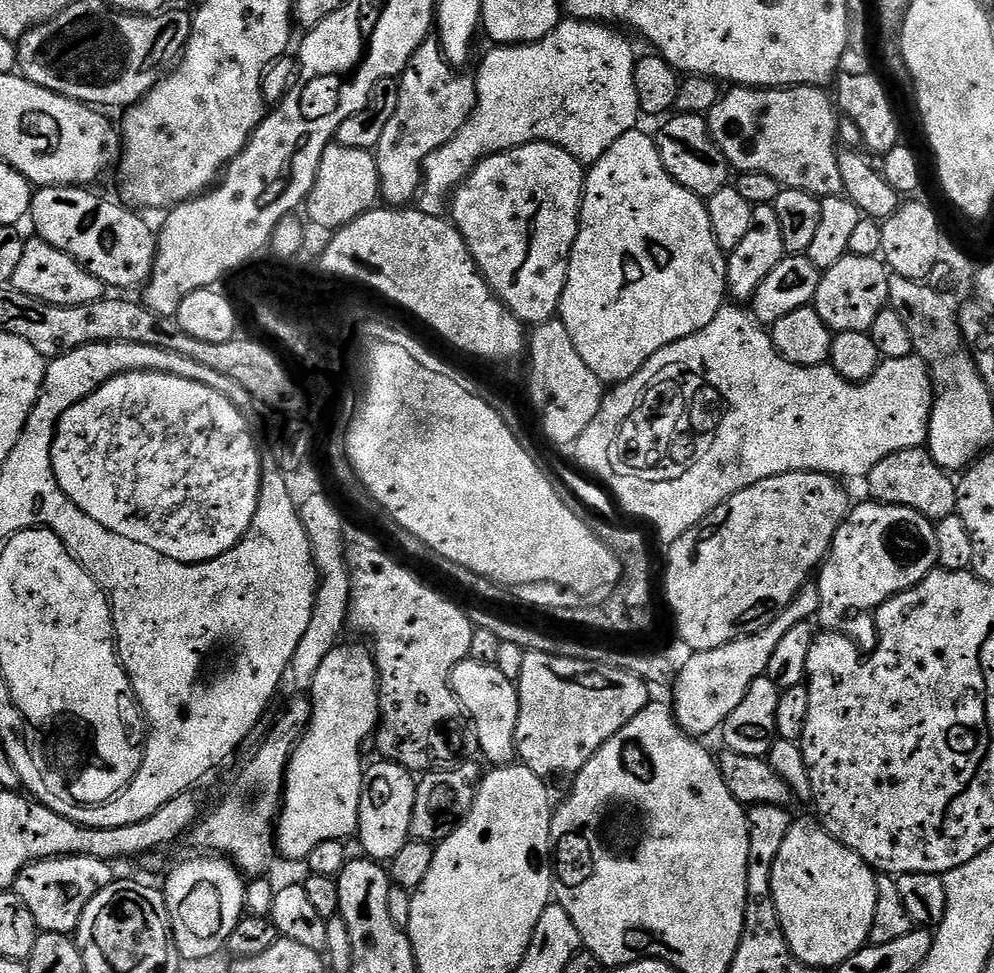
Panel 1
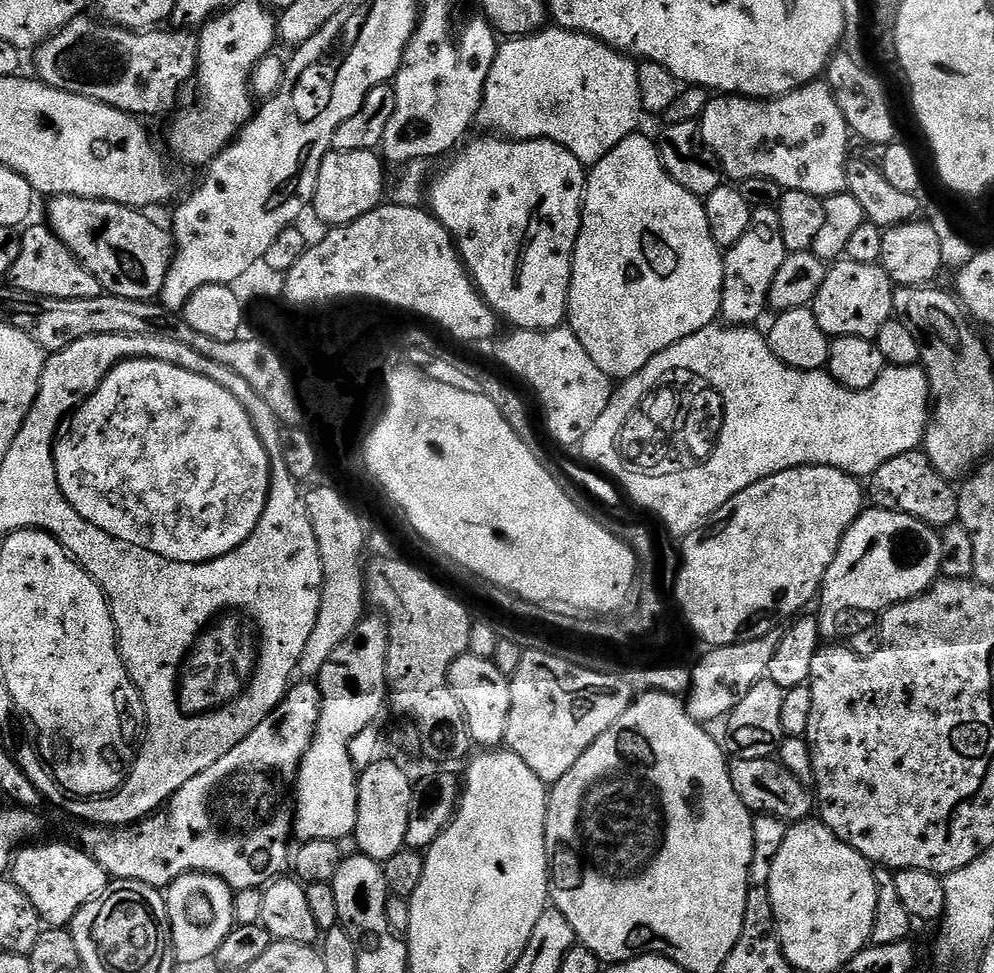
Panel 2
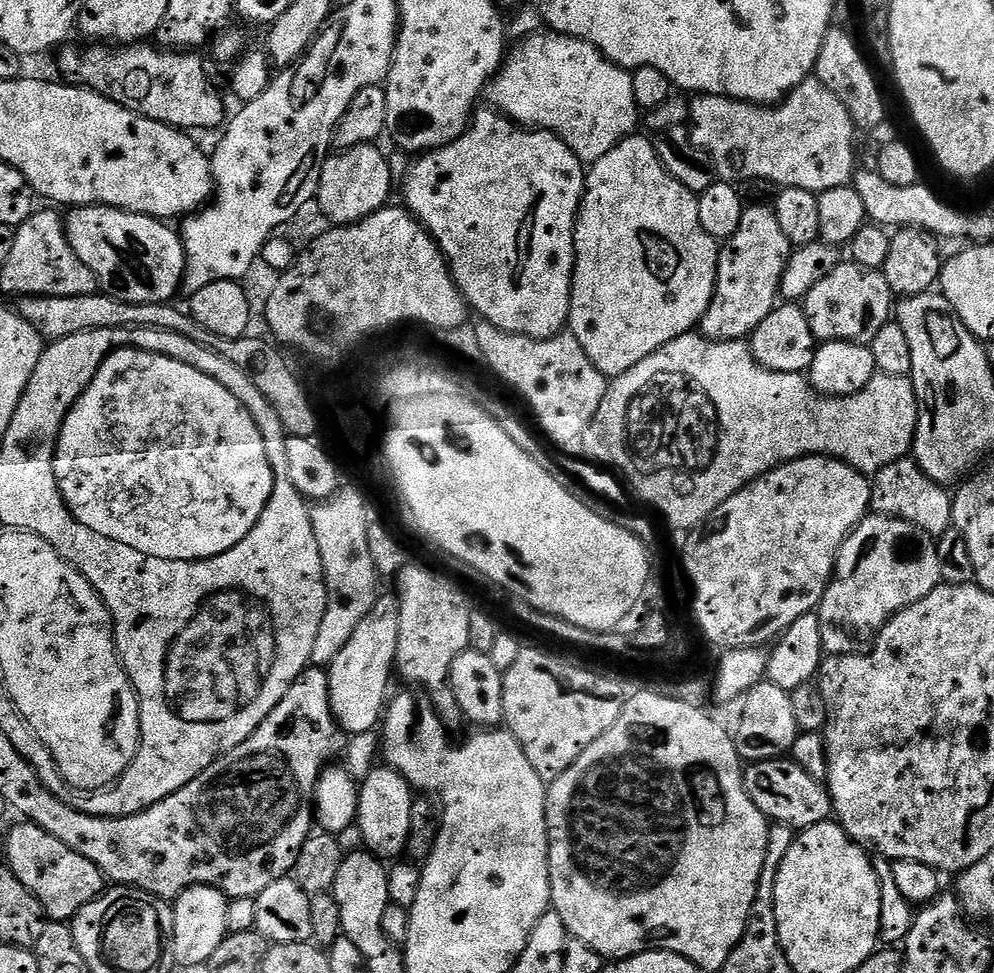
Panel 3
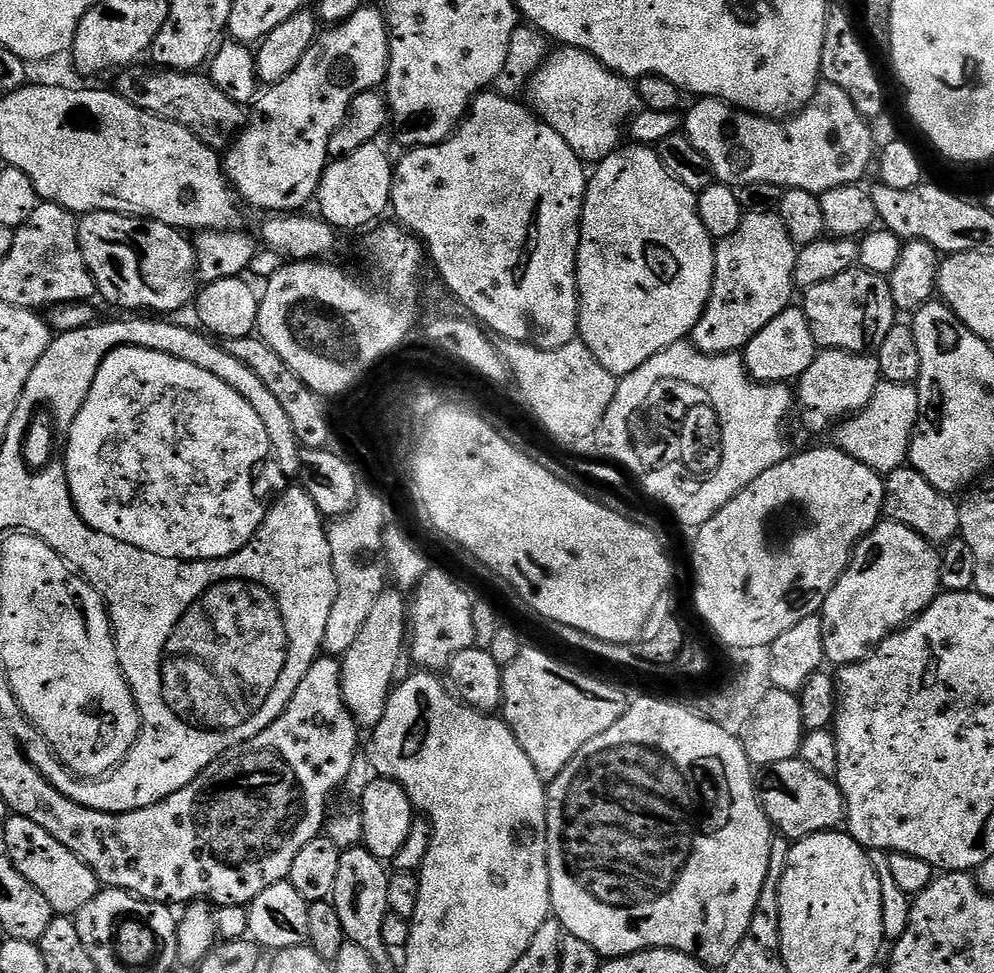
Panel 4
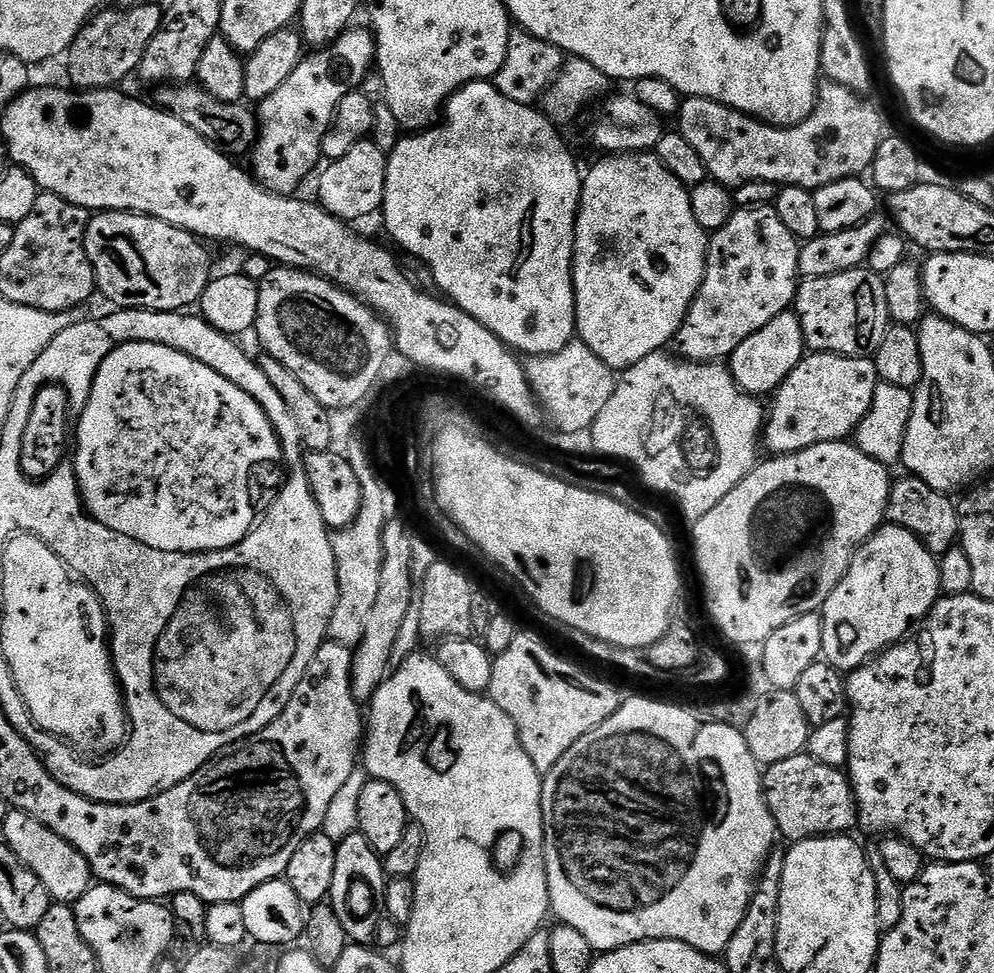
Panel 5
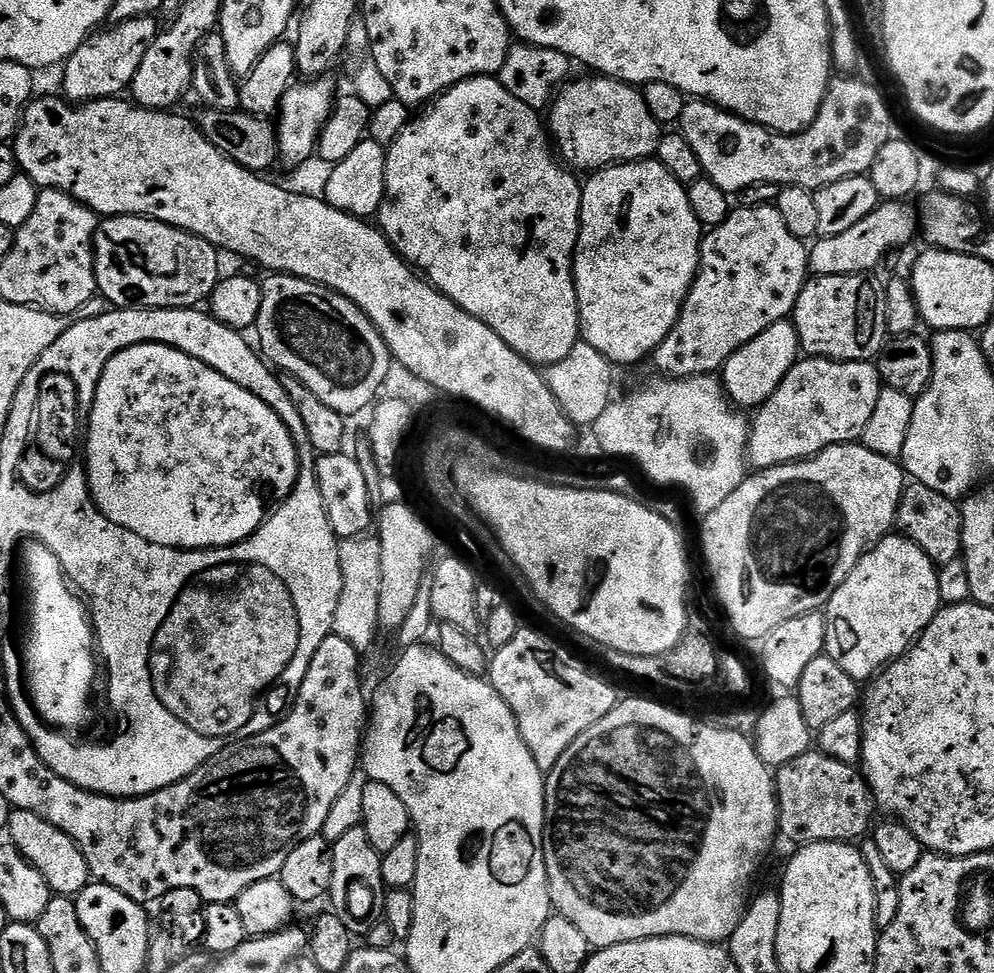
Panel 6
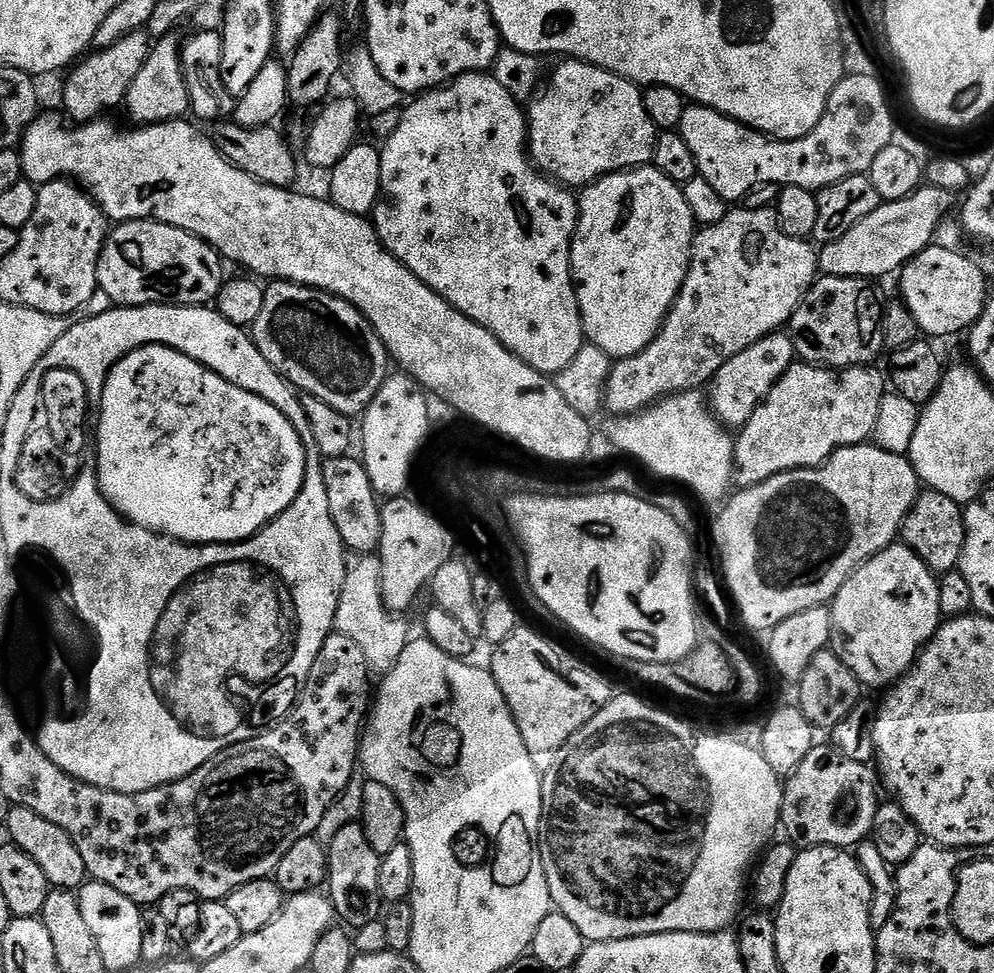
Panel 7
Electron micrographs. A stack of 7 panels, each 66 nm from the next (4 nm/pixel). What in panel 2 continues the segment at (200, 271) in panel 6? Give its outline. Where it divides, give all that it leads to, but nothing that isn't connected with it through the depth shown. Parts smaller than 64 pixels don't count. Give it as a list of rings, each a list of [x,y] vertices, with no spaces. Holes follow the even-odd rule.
[[[54,196],[47,201],[48,217],[46,223],[53,234],[74,253],[78,262],[94,278],[98,278],[101,289],[109,296],[134,298],[135,300],[155,301],[166,282],[166,274],[172,265],[174,241],[167,231],[164,232],[151,220],[151,215],[124,204],[109,200],[91,200],[77,196]]]

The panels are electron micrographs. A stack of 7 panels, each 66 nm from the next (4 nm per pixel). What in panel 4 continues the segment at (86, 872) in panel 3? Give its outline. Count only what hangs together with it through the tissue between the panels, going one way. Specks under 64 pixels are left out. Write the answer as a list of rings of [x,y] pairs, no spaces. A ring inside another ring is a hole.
[[[12,814],[2,825],[2,832],[3,851],[14,862],[14,866],[18,866],[19,872],[43,894],[46,902],[50,902],[53,913],[75,917],[82,906],[86,906],[86,902],[90,902],[101,891],[100,880],[89,864],[82,862],[78,854],[66,850],[66,846],[58,842],[58,838],[46,834],[46,830],[38,826],[38,822],[30,822],[30,818]]]

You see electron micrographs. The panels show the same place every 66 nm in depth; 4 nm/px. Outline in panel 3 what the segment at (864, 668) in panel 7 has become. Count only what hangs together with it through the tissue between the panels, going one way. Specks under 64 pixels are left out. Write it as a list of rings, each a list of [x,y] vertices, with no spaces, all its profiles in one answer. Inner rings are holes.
[[[869,514],[846,538],[842,550],[836,559],[836,572],[828,583],[824,597],[820,599],[820,625],[822,642],[828,656],[842,656],[853,651],[851,632],[855,628],[873,628],[879,630],[902,610],[914,602],[926,598],[942,583],[938,570],[938,550],[936,540],[930,534],[918,530],[910,522],[895,520],[889,516]]]

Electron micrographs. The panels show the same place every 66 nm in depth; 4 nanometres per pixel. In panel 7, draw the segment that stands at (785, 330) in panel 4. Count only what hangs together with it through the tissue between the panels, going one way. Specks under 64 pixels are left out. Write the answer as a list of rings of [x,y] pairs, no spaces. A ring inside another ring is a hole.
[[[781,330],[764,336],[754,346],[746,346],[742,354],[734,354],[722,370],[713,376],[710,381],[712,396],[710,395],[710,407],[712,415],[729,430],[739,430],[744,423],[754,414],[754,410],[770,394],[770,390],[786,374],[786,370],[797,359],[796,348],[792,344],[791,335]]]

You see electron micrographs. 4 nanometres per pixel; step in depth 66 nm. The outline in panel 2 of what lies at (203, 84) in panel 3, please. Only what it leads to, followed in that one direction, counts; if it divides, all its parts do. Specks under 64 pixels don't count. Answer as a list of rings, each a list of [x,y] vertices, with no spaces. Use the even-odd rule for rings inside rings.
[[[88,14],[76,16],[35,49],[35,75],[38,79],[58,90],[94,98],[98,102],[114,106],[137,118],[160,116],[168,111],[171,113],[177,107],[175,104],[180,96],[180,87],[183,84],[191,85],[196,74],[197,33],[192,30],[160,32],[164,30],[117,28],[116,25],[109,24],[103,19],[91,20],[90,17],[91,15]]]

